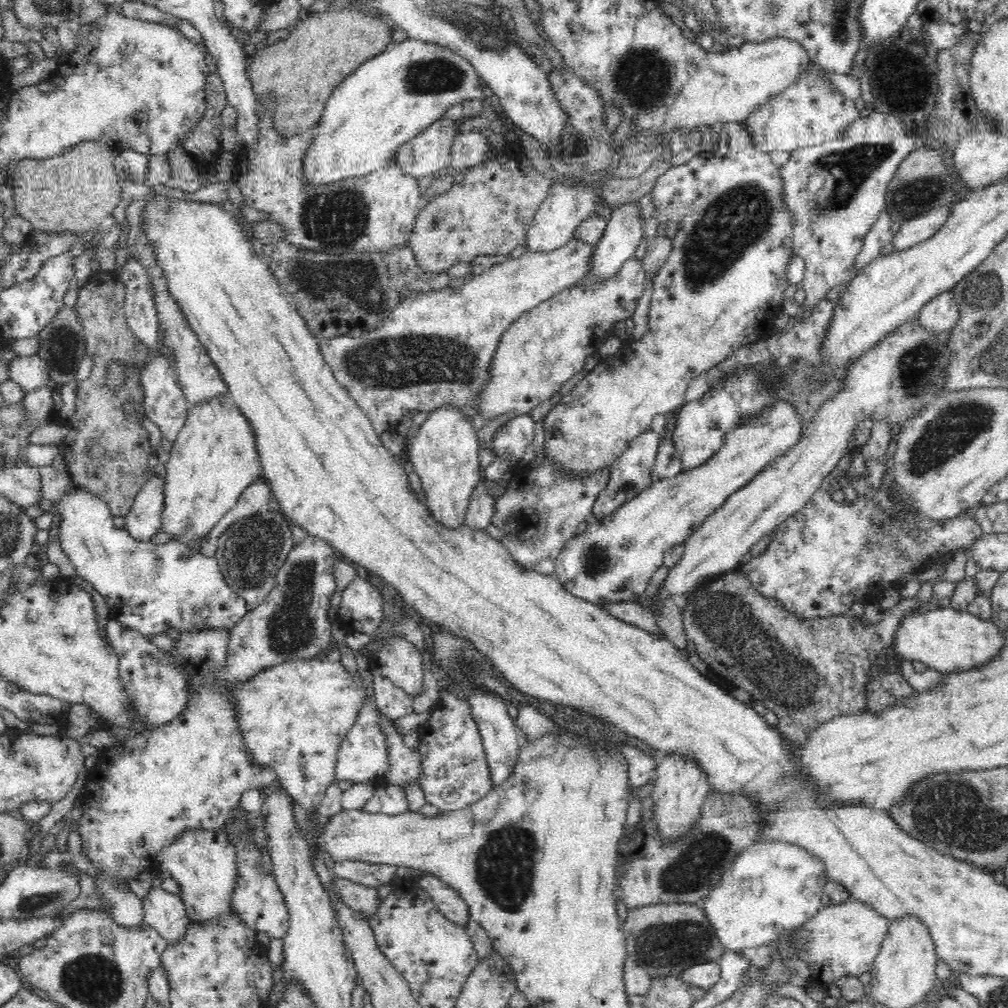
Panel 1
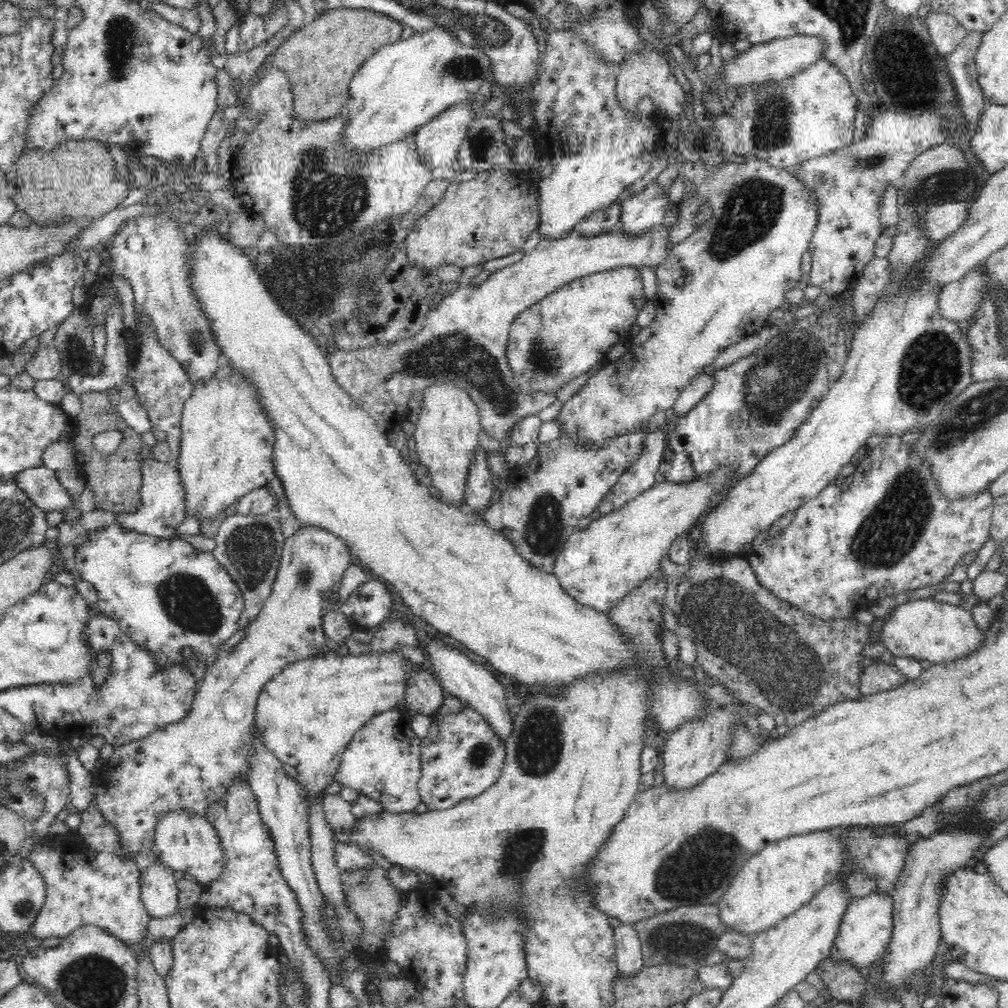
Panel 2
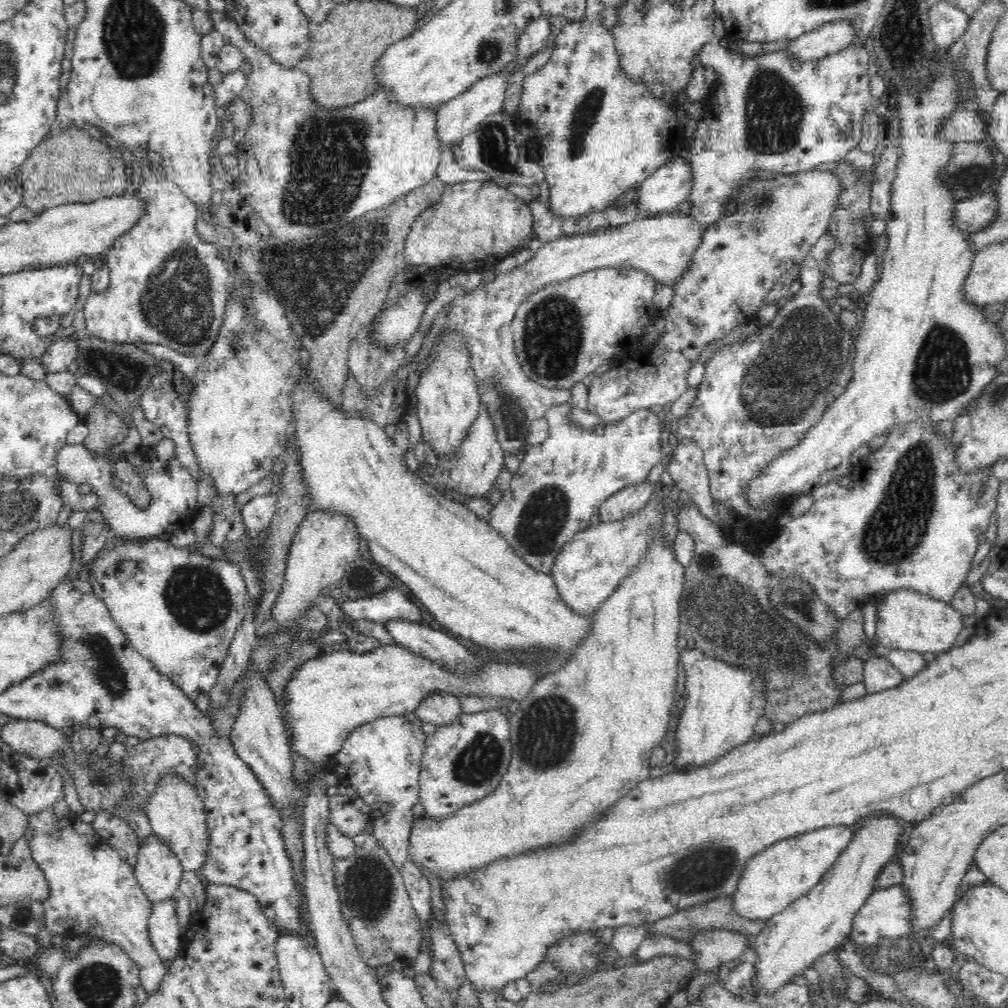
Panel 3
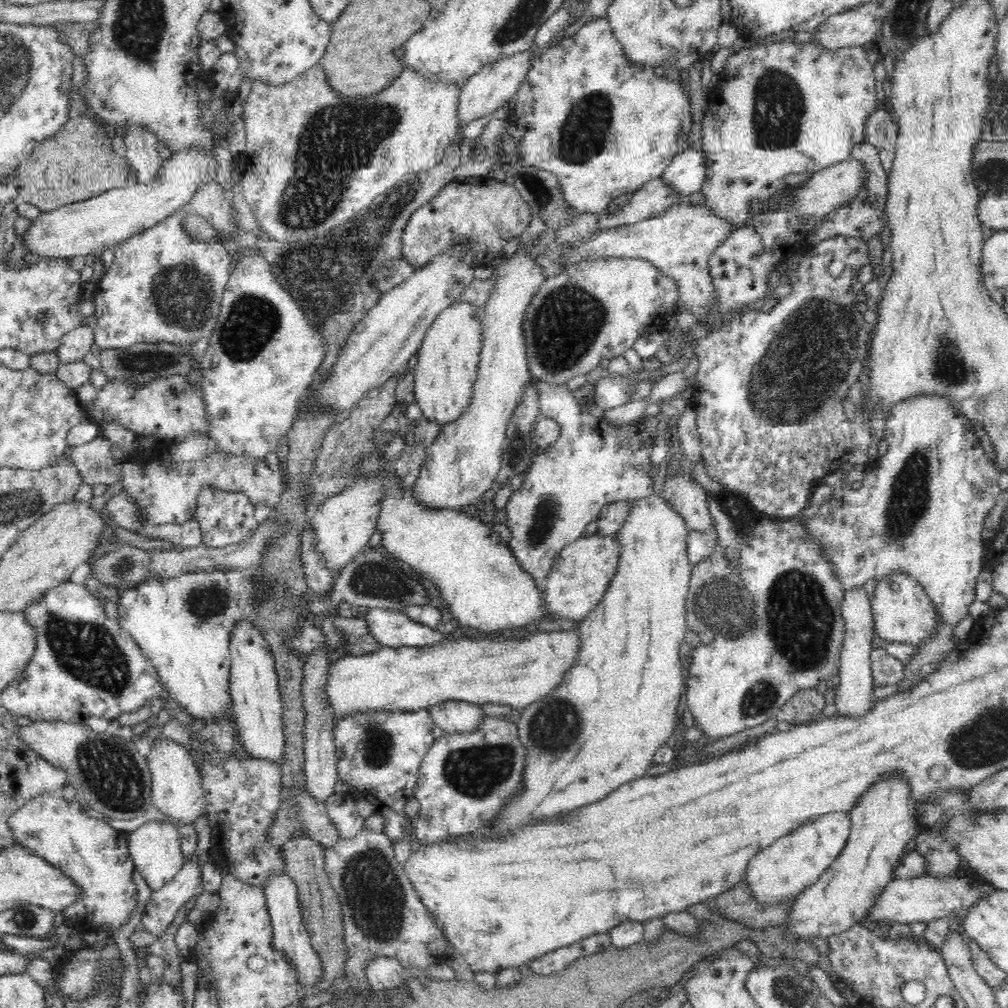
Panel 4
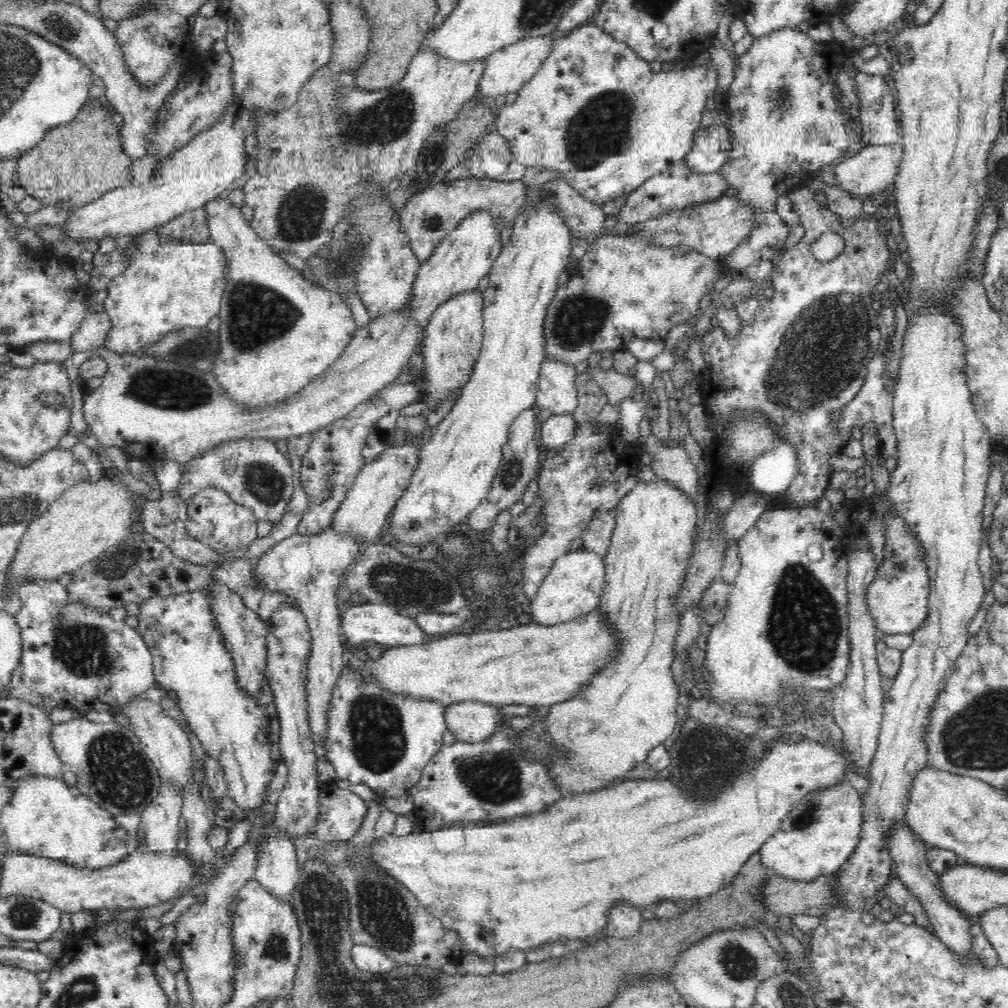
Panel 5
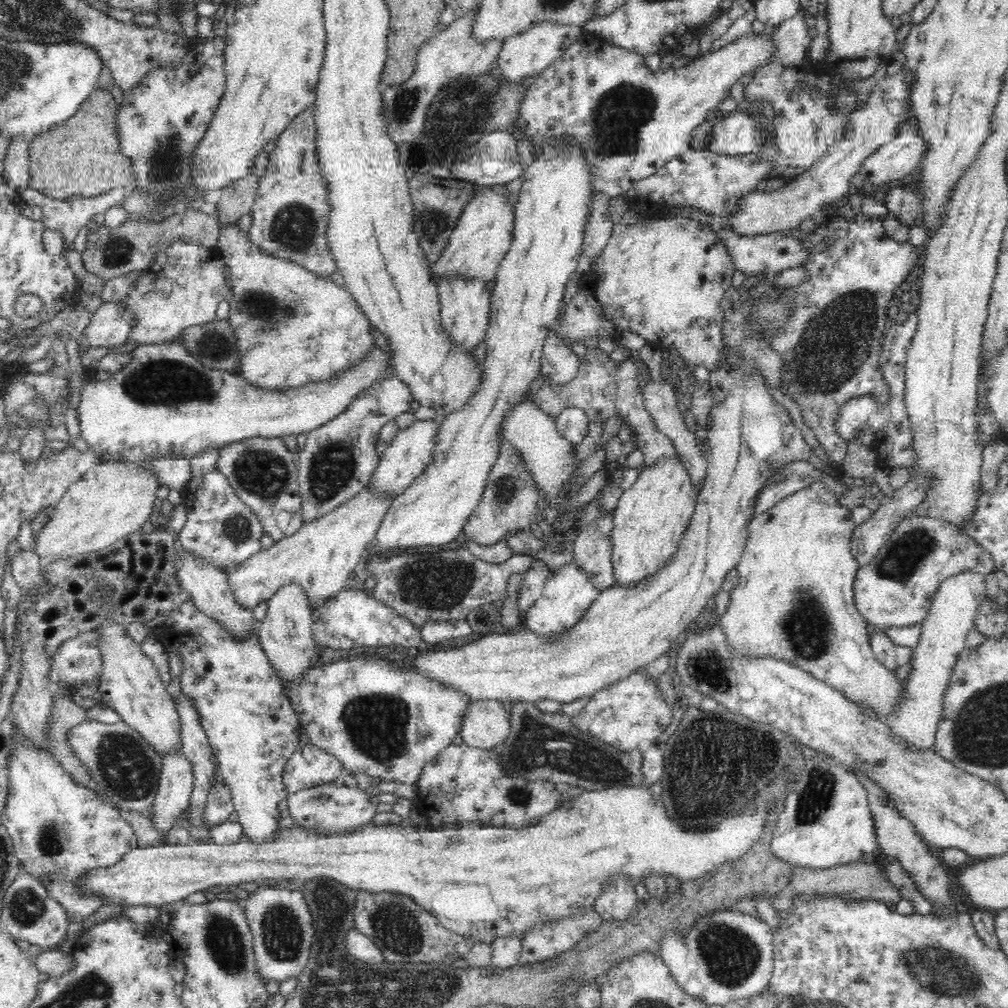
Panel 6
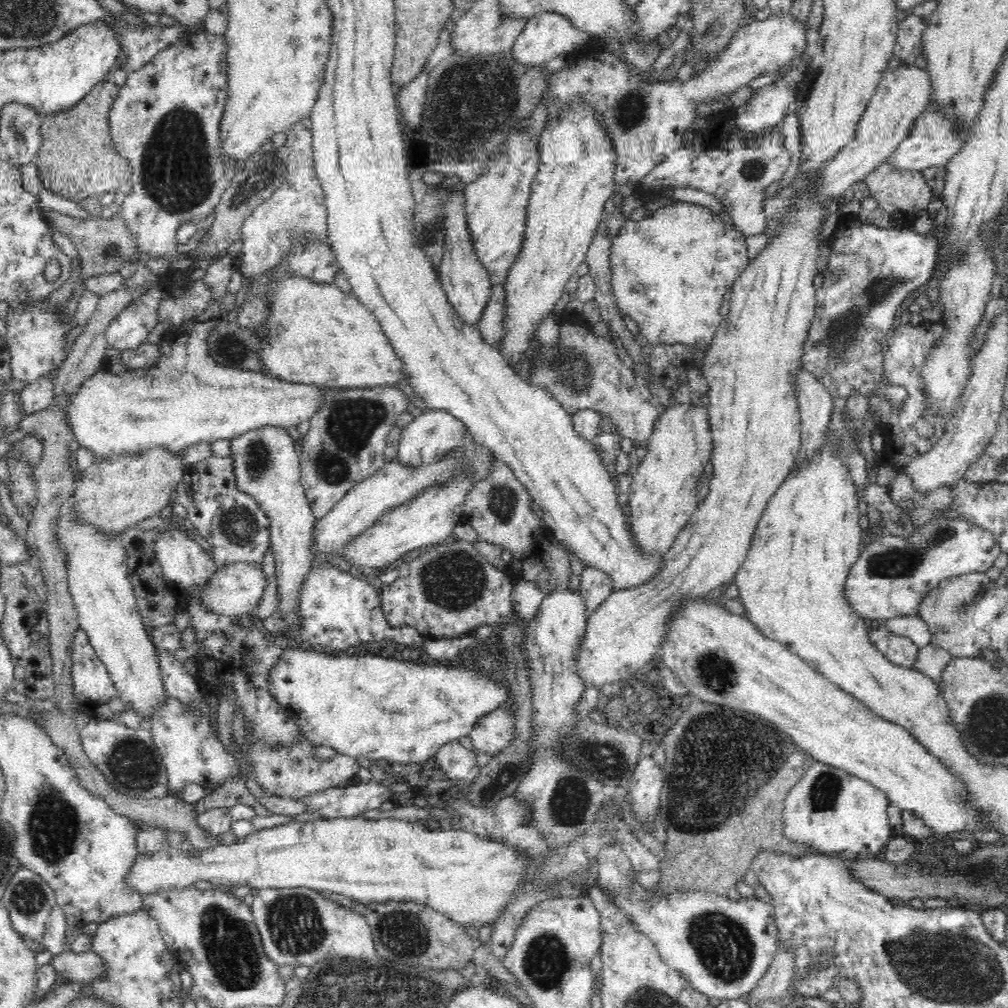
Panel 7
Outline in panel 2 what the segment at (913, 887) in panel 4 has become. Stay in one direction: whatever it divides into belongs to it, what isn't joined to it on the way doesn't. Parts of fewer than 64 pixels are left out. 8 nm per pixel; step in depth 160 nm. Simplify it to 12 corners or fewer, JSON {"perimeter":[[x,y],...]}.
{"perimeter":[[890,893],[854,897],[831,956],[873,966],[894,932]]}

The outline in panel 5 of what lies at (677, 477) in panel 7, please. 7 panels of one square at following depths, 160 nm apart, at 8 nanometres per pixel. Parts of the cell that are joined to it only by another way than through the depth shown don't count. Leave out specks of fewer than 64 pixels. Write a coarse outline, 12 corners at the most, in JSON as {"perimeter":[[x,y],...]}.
{"perimeter":[[666,479],[615,506],[599,608],[622,658],[550,706],[562,796],[674,732],[670,670],[696,502]]}

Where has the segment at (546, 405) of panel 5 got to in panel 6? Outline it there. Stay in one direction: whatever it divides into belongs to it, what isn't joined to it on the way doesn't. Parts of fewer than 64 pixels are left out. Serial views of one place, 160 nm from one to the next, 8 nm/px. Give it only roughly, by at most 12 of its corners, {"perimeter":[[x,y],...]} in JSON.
{"perimeter":[[557,326],[546,337],[540,374],[563,384],[578,372],[580,360]]}

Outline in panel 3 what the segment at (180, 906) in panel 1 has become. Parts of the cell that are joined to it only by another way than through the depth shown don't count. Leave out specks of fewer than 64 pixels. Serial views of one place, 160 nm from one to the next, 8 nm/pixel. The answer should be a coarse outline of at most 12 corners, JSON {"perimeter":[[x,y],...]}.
{"perimeter":[[152,832],[139,843],[135,877],[153,903],[174,895],[184,871]]}

